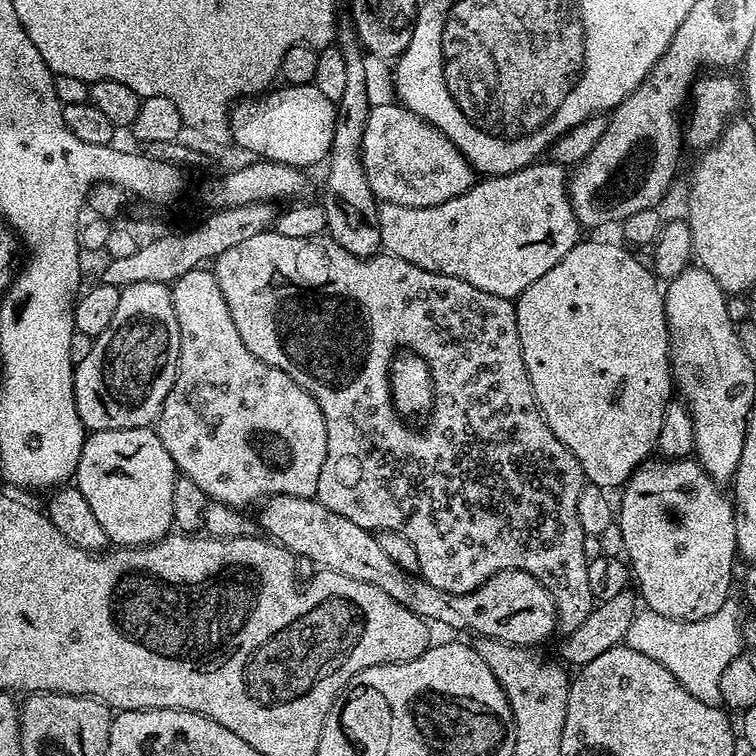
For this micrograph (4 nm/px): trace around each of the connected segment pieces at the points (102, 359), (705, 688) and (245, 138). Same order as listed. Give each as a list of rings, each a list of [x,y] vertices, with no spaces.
[[[134,282],[120,289],[118,310],[102,334],[92,341],[92,349],[74,368],[74,398],[78,414],[89,433],[119,428],[147,428],[160,415],[166,394],[176,377],[180,361],[180,331],[174,314],[171,287],[162,282]]]
[[[732,598],[717,612],[701,620],[675,620],[651,610],[640,610],[634,622],[630,622],[630,630],[626,630],[624,644],[666,666],[666,670],[670,670],[694,698],[704,704],[719,705],[718,681],[722,678],[722,670],[726,670],[726,666],[730,666],[742,652],[742,624],[739,619],[736,621],[739,612],[740,608]]]
[[[314,83],[278,88],[260,98],[265,100],[253,102],[245,98],[232,105],[230,127],[234,144],[249,148],[253,157],[273,160],[286,166],[308,170],[311,164],[323,165],[334,142],[336,104],[326,98],[326,94],[322,94],[322,90],[318,90]]]

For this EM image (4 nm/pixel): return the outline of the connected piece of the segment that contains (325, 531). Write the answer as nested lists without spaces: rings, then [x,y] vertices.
[[[270,496],[259,505],[260,508],[260,528],[259,531],[265,537],[271,538],[275,543],[287,548],[293,556],[320,564],[321,569],[338,574],[346,574],[346,578],[354,578],[358,582],[366,582],[382,594],[390,594],[394,602],[406,606],[414,614],[424,617],[429,622],[437,620],[440,624],[445,624],[448,628],[457,628],[460,632],[473,632],[485,641],[499,640],[502,644],[519,644],[521,646],[540,646],[540,643],[551,634],[557,631],[558,617],[556,615],[556,599],[530,574],[526,574],[517,568],[507,568],[498,574],[494,574],[482,586],[475,588],[473,592],[466,594],[454,594],[446,590],[438,590],[430,586],[423,576],[404,572],[394,558],[386,555],[386,550],[378,546],[375,535],[369,529],[358,526],[358,522],[350,522],[350,518],[342,518],[342,514],[334,514],[326,506],[322,506],[315,498],[298,498],[297,496]]]

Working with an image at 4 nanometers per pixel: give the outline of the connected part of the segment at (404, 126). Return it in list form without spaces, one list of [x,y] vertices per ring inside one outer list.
[[[399,102],[377,108],[369,107],[366,130],[360,143],[360,157],[364,163],[364,173],[370,182],[370,190],[375,194],[377,201],[385,204],[411,208],[438,206],[450,198],[466,194],[478,180],[476,169],[457,150],[454,142],[446,138],[446,134],[442,134],[433,124],[426,122]]]

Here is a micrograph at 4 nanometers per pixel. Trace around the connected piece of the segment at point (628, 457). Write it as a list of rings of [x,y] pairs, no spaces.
[[[589,239],[577,242],[553,268],[546,270],[546,274],[538,278],[538,282],[526,286],[521,296],[515,297],[514,300],[522,358],[540,412],[544,415],[544,420],[550,426],[550,430],[554,430],[558,442],[562,442],[562,446],[566,446],[566,450],[570,450],[570,454],[578,458],[584,471],[585,481],[605,490],[623,489],[629,478],[636,473],[637,468],[657,451],[656,443],[660,437],[664,415],[674,396],[668,346],[668,319],[664,313],[664,293],[651,267],[645,261],[643,264],[638,257],[631,256],[627,251],[631,252],[624,246],[601,246]]]

